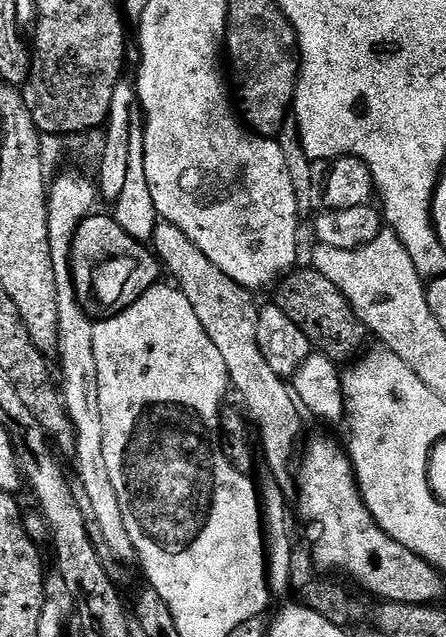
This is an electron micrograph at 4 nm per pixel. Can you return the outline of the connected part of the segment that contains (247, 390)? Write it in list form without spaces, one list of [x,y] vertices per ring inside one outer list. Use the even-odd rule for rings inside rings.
[[[157,223],[150,241],[157,260],[173,276],[175,287],[194,306],[194,314],[198,314],[198,322],[202,322],[202,330],[210,334],[210,342],[218,346],[218,354],[222,354],[222,362],[226,362],[228,379],[234,392],[244,399],[242,405],[262,449],[262,460],[266,463],[266,471],[275,478],[280,487],[288,490],[294,484],[294,465],[298,460],[298,449],[301,447],[300,435],[304,432],[304,424],[300,421],[301,409],[298,407],[293,390],[270,366],[262,352],[258,350],[258,314],[260,308],[251,291],[244,288],[230,274],[222,274],[178,226]]]

